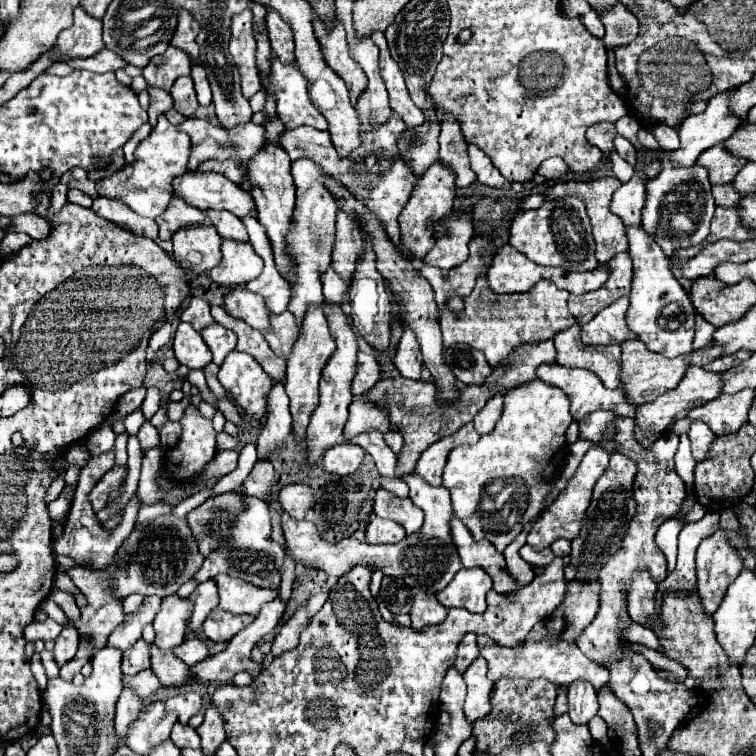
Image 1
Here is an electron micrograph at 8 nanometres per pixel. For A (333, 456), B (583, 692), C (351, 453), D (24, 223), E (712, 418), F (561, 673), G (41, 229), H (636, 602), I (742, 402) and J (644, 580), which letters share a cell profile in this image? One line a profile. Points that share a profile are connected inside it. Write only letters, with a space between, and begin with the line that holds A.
A C
B
D G
E I
F
H J

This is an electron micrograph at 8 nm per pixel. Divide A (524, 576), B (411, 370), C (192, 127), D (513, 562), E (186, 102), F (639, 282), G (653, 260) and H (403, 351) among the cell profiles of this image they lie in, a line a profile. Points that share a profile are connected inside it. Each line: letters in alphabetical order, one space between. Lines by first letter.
A D
B H
C
E
F G

